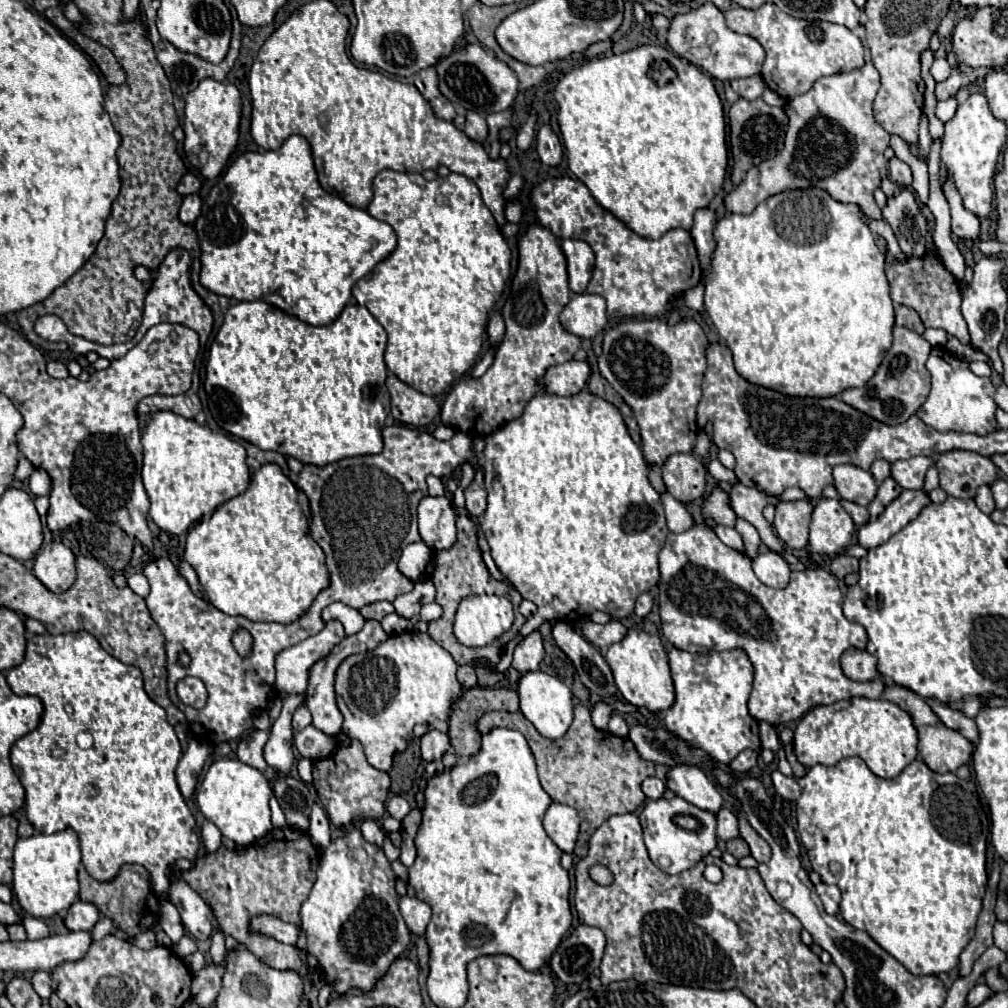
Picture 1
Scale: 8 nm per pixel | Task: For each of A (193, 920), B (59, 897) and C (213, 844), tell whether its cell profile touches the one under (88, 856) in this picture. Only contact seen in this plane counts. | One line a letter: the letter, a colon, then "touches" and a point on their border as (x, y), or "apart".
A: touches (167, 872)
B: touches (62, 829)
C: touches (200, 838)

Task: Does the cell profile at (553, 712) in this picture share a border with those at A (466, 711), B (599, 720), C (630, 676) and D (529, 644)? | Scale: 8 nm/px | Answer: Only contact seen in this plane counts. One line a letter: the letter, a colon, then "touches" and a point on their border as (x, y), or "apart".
A: touches (518, 700)
B: apart
C: apart
D: touches (529, 671)

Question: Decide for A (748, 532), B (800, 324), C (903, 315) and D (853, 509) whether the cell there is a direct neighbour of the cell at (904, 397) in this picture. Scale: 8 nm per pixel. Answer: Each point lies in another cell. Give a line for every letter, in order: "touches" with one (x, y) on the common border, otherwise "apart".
A: apart
B: touches (876, 369)
C: touches (909, 329)
D: apart

